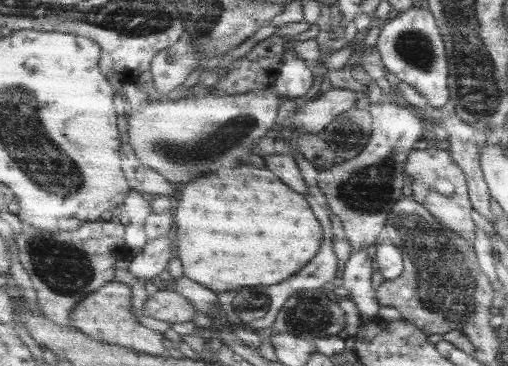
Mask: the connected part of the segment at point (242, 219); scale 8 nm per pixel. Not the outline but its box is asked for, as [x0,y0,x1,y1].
[173,165,325,293]

